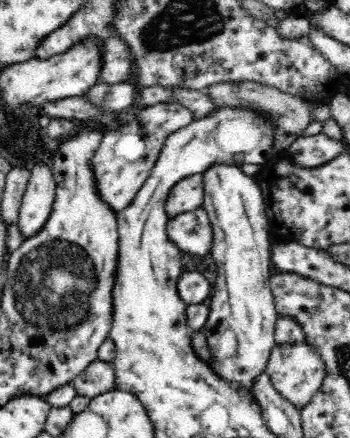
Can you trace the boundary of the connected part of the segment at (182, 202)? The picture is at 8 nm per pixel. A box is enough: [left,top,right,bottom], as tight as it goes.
[165,174,204,220]

